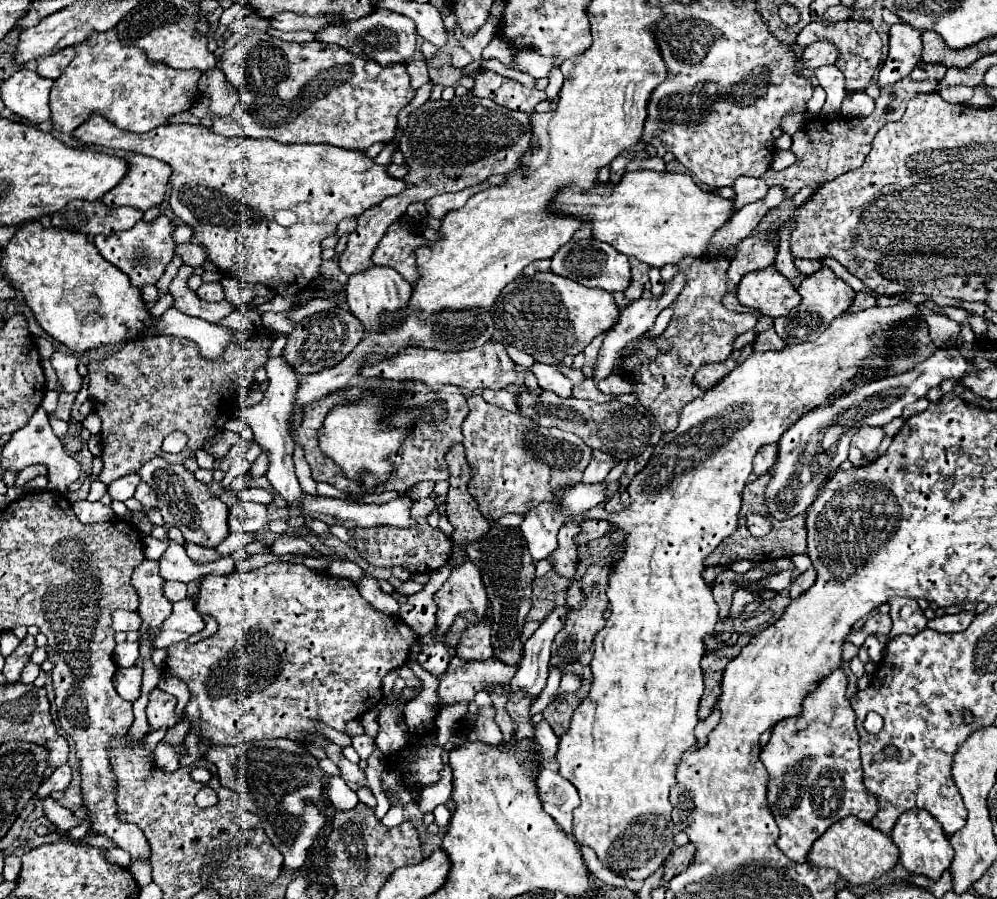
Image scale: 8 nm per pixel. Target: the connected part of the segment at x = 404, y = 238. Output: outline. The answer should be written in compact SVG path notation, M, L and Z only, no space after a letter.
M395 221L379 241L373 263L395 269L409 285L415 285L421 277L415 263L415 251L419 249L419 245L427 247L431 243L423 235L415 237L413 229L407 229L399 221Z

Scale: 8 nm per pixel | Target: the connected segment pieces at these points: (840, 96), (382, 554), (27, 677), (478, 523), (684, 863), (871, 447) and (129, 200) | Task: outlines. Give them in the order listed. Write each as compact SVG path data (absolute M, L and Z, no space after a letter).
M829 65L829 67L817 69L815 77L817 77L817 83L827 91L827 103L823 105L821 115L823 117L841 117L841 104L846 97L843 73L839 73L839 69L835 69L835 65Z
M431 497L413 501L411 505L411 519L415 525L411 527L391 527L391 525L377 525L369 529L355 529L355 541L359 555L375 565L375 567L403 567L409 573L433 573L441 567L445 567L453 553L453 541L439 529L433 529L427 523L427 515L435 509L435 501Z
M29 662L21 673L20 681L25 684L33 683L41 671L41 667L32 662Z
M455 445L447 453L449 465L449 493L447 493L447 517L453 525L453 541L465 553L467 545L479 541L489 531L489 521L477 511L475 499L467 491L467 481L471 479L471 469L463 457L463 445Z
M687 843L687 845L683 845L683 847L675 847L675 849L671 851L671 855L667 857L667 861L665 861L663 881L667 883L667 881L671 881L675 875L683 873L683 871L691 865L693 857L695 857L695 845L693 845L693 843Z
M863 425L863 427L859 427L859 429L855 431L851 443L853 443L855 447L859 447L859 449L867 455L867 453L877 451L877 447L879 447L879 443L881 443L883 437L885 437L883 427L869 427L869 425Z
M125 153L123 159L127 161L127 177L123 177L119 185L103 195L101 201L109 207L127 205L141 211L159 205L167 191L171 175L169 165L137 153Z

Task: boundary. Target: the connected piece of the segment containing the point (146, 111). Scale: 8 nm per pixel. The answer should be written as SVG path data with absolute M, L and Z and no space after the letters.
M115 29L95 33L95 37L77 45L75 51L75 61L71 61L51 89L51 121L63 133L73 133L95 111L103 113L121 129L147 133L157 125L165 125L171 115L189 111L199 99L199 71L175 71L167 65L149 65L141 49L125 47L117 41Z

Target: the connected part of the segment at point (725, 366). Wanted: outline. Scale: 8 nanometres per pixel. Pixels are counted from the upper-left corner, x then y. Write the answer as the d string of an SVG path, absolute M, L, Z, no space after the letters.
M749 345L749 347L745 347L745 349L741 349L741 351L735 351L735 353L731 353L729 355L729 359L727 361L723 361L723 363L715 363L715 365L705 365L703 369L699 369L699 373L695 375L695 381L697 381L697 385L703 389L703 391L707 391L707 389L711 389L713 385L717 385L723 377L727 377L743 359L745 359L745 355L749 353L749 351L753 351L753 347Z

